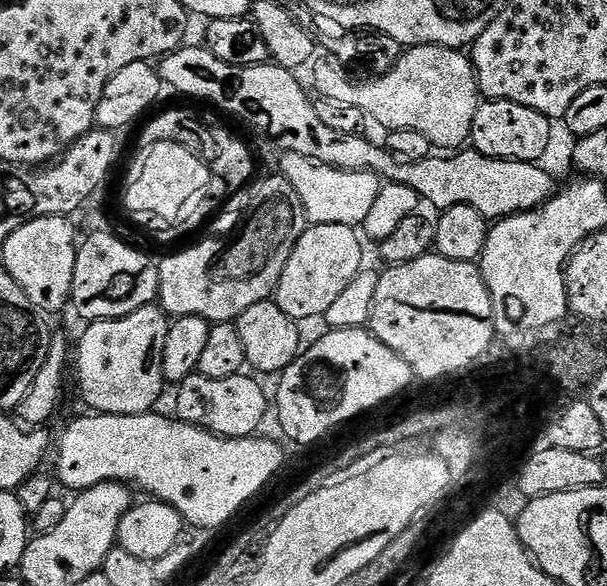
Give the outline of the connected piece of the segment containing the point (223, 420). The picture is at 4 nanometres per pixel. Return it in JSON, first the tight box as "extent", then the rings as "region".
{"extent":[176,372,271,437],"region":[[[196,372],[176,386],[177,413],[180,420],[189,425],[198,425],[223,437],[251,437],[265,421],[265,412],[270,412],[271,401],[265,398],[265,389],[253,375],[231,379],[207,379]]]}

